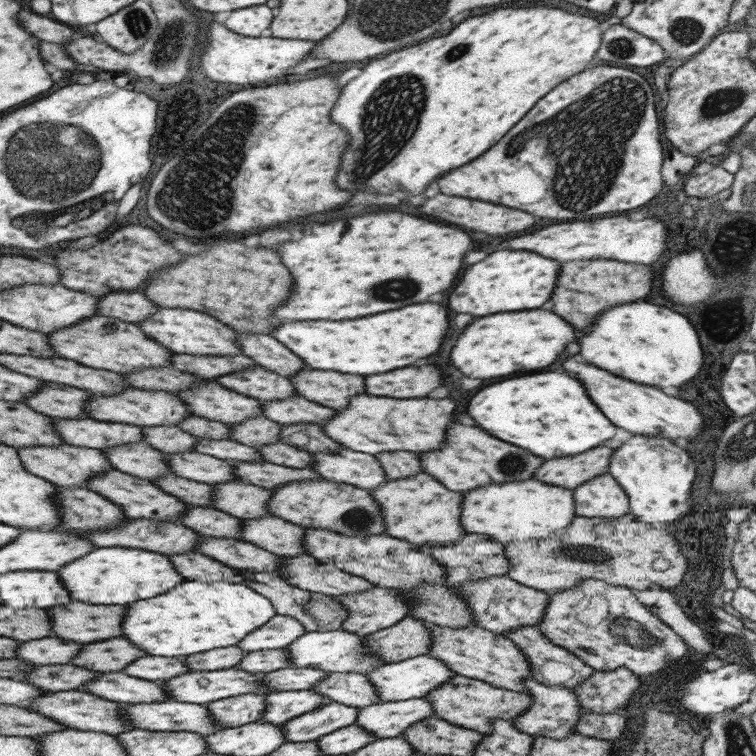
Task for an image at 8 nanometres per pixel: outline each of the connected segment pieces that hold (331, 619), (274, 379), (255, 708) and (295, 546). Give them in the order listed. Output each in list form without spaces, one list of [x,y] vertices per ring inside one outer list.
[[[238,570],[244,578],[243,585],[251,590],[257,591],[269,600],[274,608],[275,614],[290,616],[301,623],[305,632],[328,632],[339,630],[345,618],[347,609],[335,598],[318,592],[297,588],[289,584],[283,577],[267,572],[251,573],[248,570]]]
[[[259,366],[247,367],[214,381],[227,390],[257,401],[285,401],[295,397],[295,390],[287,377],[281,377]]]
[[[258,694],[228,696],[205,704],[220,728],[236,727],[262,720],[265,697]]]
[[[269,515],[267,518],[240,519],[239,540],[245,541],[277,556],[304,554],[304,528]]]

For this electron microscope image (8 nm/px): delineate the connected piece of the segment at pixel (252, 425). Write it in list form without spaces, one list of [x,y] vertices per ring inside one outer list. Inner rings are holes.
[[[253,417],[237,425],[227,425],[231,433],[230,438],[245,446],[263,446],[280,440],[279,424],[263,418]]]

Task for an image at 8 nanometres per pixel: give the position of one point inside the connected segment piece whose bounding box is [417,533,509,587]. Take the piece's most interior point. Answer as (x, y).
(473, 556)

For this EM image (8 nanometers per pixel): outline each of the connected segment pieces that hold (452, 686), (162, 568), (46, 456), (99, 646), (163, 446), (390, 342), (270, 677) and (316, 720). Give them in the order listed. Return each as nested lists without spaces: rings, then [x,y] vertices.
[[[455,673],[447,682],[440,684],[423,697],[431,703],[437,718],[481,734],[492,732],[494,718],[505,721],[513,720],[525,712],[532,703],[532,698],[525,691],[513,692],[497,688],[475,678],[467,678]]]
[[[129,547],[94,548],[85,558],[57,570],[59,580],[73,600],[89,604],[129,604],[163,594],[184,581],[166,555]]]
[[[65,442],[57,446],[21,447],[17,448],[16,451],[26,471],[51,484],[67,489],[86,488],[86,484],[92,476],[96,476],[98,472],[112,469],[106,456],[99,449],[71,446]]]
[[[111,638],[105,642],[93,642],[85,644],[81,648],[81,654],[71,660],[71,664],[94,670],[100,673],[121,671],[135,658],[145,656],[137,646],[127,642],[125,638]]]
[[[140,426],[143,442],[160,452],[187,452],[194,450],[196,436],[189,435],[176,426]]]
[[[421,302],[373,314],[369,318],[353,318],[349,322],[291,322],[274,326],[271,336],[309,368],[335,370],[343,374],[383,374],[393,368],[411,366],[419,358],[437,354],[447,332],[447,310],[441,304]]]
[[[283,667],[262,675],[264,687],[271,691],[309,690],[326,672],[321,669]]]
[[[325,702],[319,708],[281,724],[286,742],[315,741],[330,732],[353,725],[358,708],[336,702]]]

